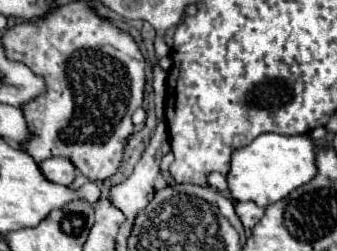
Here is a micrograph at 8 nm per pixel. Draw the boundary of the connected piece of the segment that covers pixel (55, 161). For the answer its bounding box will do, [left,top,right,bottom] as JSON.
[39,158,77,186]

